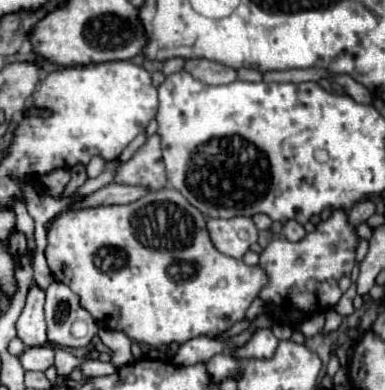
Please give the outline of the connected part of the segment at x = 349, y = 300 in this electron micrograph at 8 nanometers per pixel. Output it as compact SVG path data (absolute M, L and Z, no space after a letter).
M355 283L343 293L343 297L339 299L339 303L333 307L339 315L343 315L343 317L347 317L347 315L351 315L353 313L353 297L355 297L357 293L355 293Z

